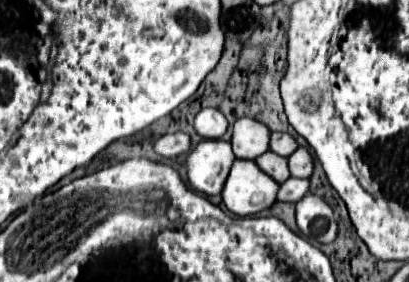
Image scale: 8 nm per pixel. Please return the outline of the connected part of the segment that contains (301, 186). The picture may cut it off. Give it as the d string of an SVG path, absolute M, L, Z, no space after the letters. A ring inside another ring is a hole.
M289 178L279 186L277 200L283 202L297 202L301 200L309 190L309 180L299 180L299 178Z

